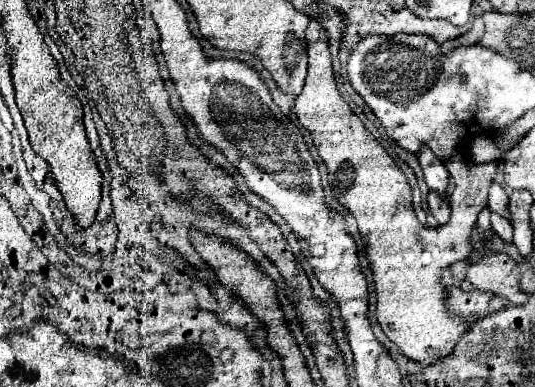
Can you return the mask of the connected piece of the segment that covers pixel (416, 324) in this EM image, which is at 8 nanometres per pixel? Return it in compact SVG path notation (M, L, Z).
M311 19L307 27L307 45L309 45L309 71L303 85L303 91L295 99L295 113L303 127L307 127L313 135L313 143L323 157L329 169L329 185L333 195L355 215L359 223L359 231L367 249L367 257L375 275L375 291L377 291L377 319L383 333L405 353L409 359L419 359L425 365L449 355L459 339L467 333L467 323L455 315L447 305L447 289L441 285L441 273L449 265L461 261L471 253L469 233L475 219L461 219L461 225L451 223L451 227L429 229L421 225L413 205L411 205L411 185L399 165L391 159L391 155L383 149L383 145L371 135L371 131L363 125L357 113L349 109L345 99L339 95L333 65L331 65L331 51L329 51L329 37L325 27Z

